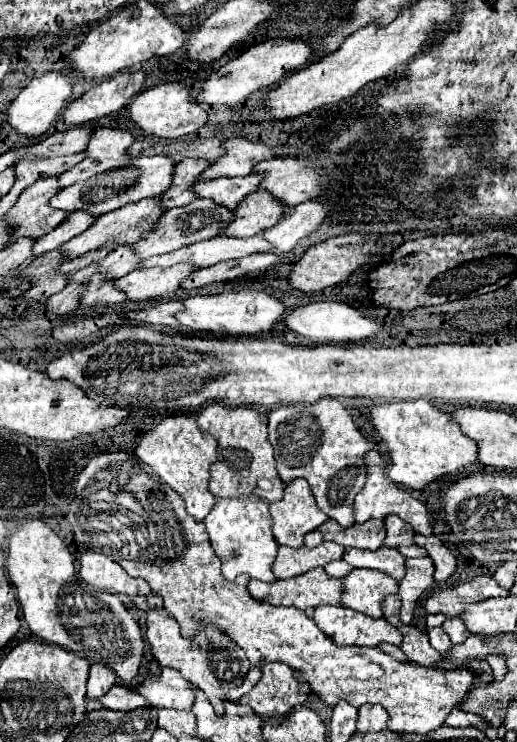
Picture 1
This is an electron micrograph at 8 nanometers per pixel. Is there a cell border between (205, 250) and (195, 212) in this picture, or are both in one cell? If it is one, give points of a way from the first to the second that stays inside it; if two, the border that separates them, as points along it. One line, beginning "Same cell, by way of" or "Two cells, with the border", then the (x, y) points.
Two cells, with the border (143, 259), (154, 255), (176, 252), (179, 248), (184, 248), (195, 242), (201, 242), (201, 240), (208, 240), (222, 233)

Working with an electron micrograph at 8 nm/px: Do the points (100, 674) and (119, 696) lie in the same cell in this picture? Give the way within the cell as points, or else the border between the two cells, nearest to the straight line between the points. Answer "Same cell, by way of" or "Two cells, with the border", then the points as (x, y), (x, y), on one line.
Two cells, with the border (98, 700), (101, 696), (107, 695), (107, 692), (110, 691), (111, 686), (120, 683)

